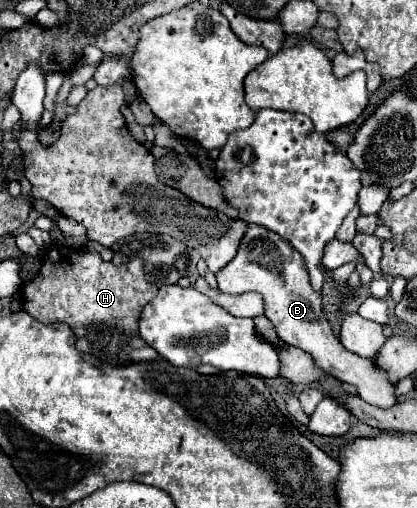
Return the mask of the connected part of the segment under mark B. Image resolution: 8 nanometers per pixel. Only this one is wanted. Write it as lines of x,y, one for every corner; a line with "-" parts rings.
249,224
237,250
237,256
215,274
219,290
229,294
259,292
265,302
265,316
275,326
275,332
285,344
301,348
313,358
319,368
339,378
341,382
355,386
357,394
363,396
365,402
375,404
379,408
393,406
397,402
393,394
395,384
391,384
371,360
359,358
339,344
339,338
333,334
331,324
325,318
323,296
311,288
305,266
291,266
291,252
291,246
285,244
275,232
263,226

